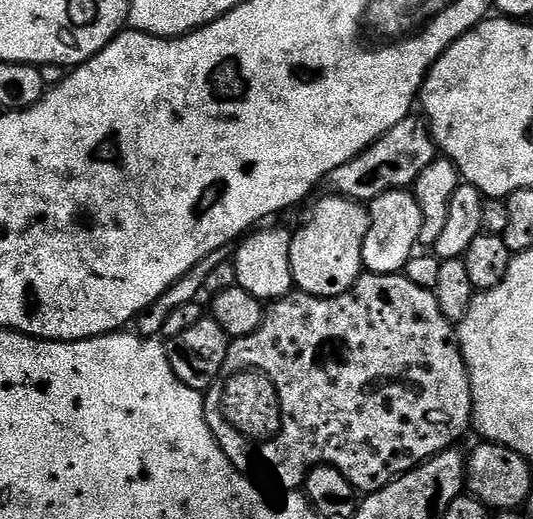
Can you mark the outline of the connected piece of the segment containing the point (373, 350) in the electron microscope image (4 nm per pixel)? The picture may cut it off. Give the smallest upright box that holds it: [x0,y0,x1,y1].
[204,273,474,493]

